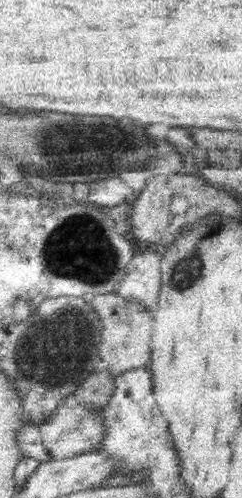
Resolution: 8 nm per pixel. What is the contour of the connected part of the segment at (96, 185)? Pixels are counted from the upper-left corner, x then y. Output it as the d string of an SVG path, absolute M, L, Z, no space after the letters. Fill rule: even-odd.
M116 176L97 182L92 182L89 185L88 202L93 206L114 206L124 203L124 201L134 201L139 193L136 193L130 185L126 185L122 179Z

